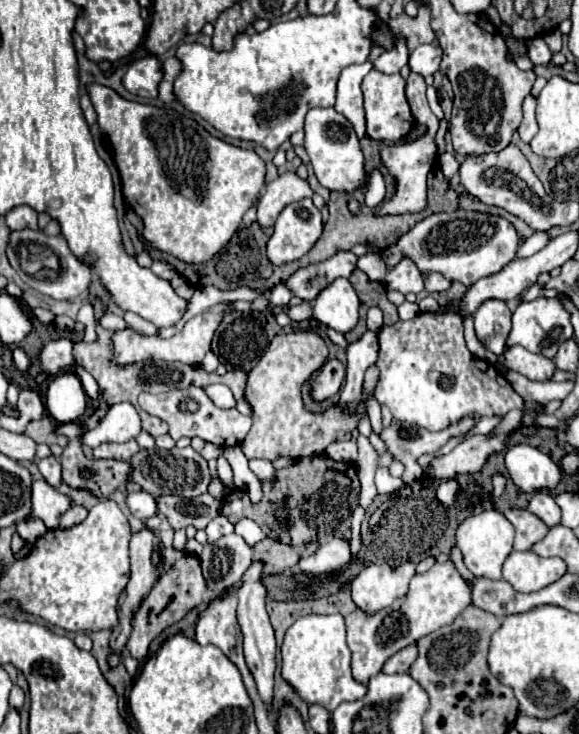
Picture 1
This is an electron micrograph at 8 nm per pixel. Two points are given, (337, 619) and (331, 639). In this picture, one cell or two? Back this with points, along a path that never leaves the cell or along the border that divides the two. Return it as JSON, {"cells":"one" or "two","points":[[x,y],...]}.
{"cells":"one","points":[[330,629]]}

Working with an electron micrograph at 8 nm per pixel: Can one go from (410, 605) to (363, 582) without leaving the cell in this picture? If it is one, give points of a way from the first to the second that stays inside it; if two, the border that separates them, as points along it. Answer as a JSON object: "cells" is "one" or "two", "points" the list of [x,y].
{"cells":"two","points":[[356,609],[362,610],[368,615],[378,614],[381,610],[386,610],[395,600],[404,598],[407,595],[410,581],[416,573]]}

